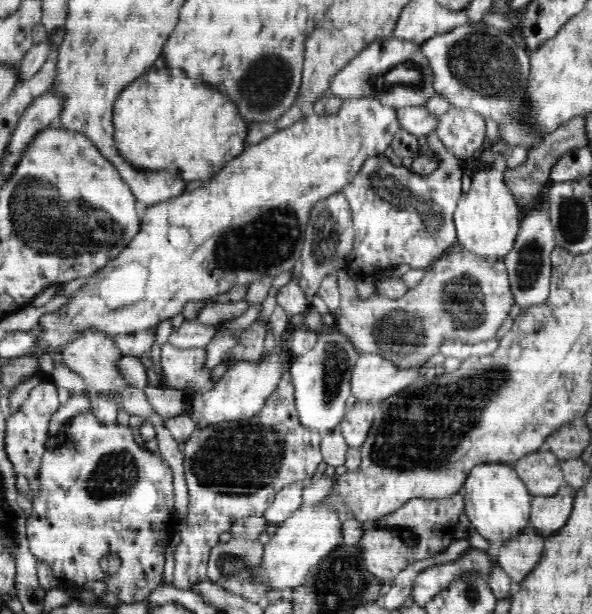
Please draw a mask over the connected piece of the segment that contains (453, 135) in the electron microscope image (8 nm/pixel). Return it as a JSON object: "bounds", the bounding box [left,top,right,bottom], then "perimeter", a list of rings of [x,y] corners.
{"bounds":[436,106,485,159],"perimeter":[[[451,106],[439,120],[436,132],[445,148],[457,159],[470,159],[483,148],[485,119],[470,108]]]}

